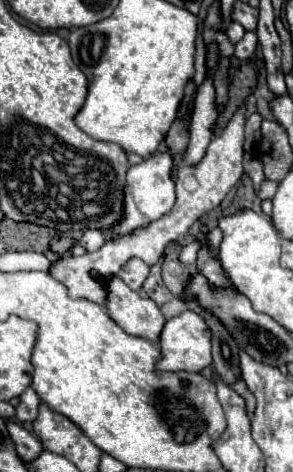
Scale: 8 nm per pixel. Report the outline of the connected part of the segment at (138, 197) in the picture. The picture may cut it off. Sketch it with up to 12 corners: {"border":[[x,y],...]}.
{"border":[[170,151],[126,173],[120,237],[168,213],[176,201]]}

